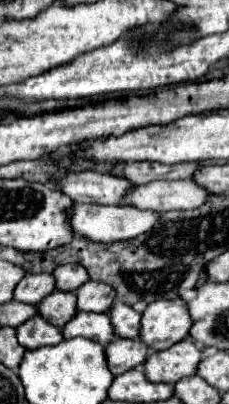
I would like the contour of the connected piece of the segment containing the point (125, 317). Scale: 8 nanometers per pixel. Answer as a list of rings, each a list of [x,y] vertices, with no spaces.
[[[114,302],[110,308],[110,322],[120,338],[138,338],[140,336],[142,314],[124,302]]]

